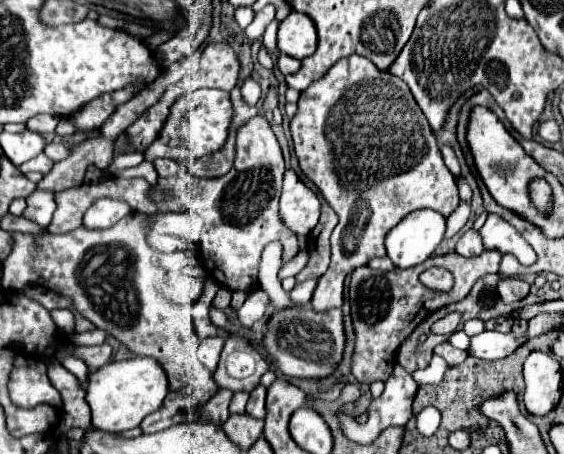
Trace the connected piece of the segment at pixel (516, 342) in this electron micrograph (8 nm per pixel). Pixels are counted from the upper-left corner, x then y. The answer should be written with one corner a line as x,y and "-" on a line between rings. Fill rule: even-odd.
516,320
508,334
492,330
480,332
470,338
470,354
482,360
500,360
524,344
526,328
528,328
526,320

